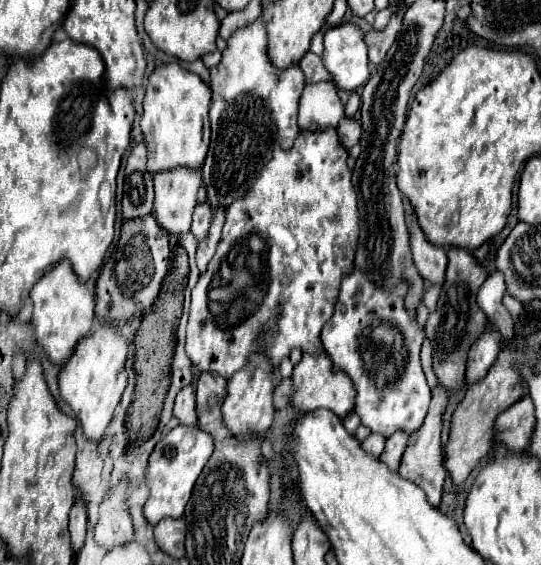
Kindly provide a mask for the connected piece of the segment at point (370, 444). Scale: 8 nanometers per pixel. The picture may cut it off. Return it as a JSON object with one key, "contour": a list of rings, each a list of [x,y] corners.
{"contour":[[[371,433],[371,435],[361,443],[363,451],[369,453],[369,455],[373,455],[373,457],[379,457],[379,453],[383,453],[383,445],[385,445],[385,437],[379,437],[379,435],[375,435],[375,433]]]}

